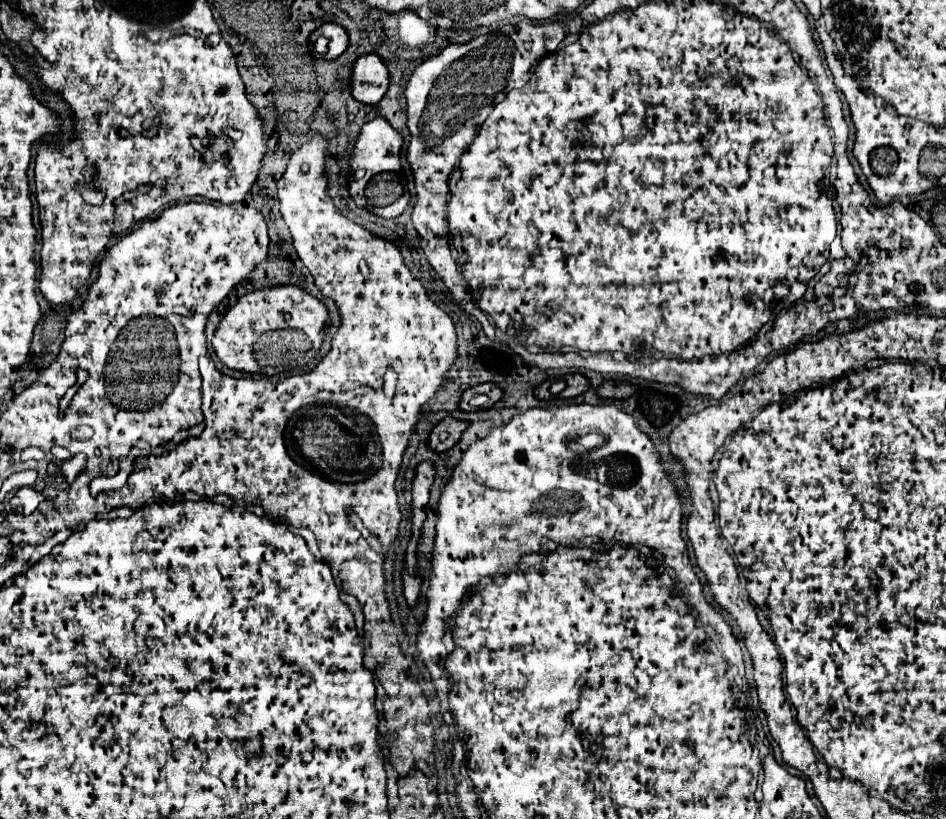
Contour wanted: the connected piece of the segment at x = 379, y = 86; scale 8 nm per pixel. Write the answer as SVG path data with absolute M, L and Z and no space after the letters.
M364 54L352 68L352 96L364 104L378 104L388 92L390 74L384 60L376 54Z

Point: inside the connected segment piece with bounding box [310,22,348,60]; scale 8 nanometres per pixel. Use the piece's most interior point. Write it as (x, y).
(337, 34)

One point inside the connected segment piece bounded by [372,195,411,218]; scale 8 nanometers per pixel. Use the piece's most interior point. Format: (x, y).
(395, 209)

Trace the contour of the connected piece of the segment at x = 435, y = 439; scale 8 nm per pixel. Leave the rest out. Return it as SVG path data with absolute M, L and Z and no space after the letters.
M444 418L438 426L434 426L430 438L428 438L428 444L432 450L436 452L446 452L450 450L452 446L456 446L464 434L464 430L470 426L470 422L464 422L464 420L458 420L458 418Z

